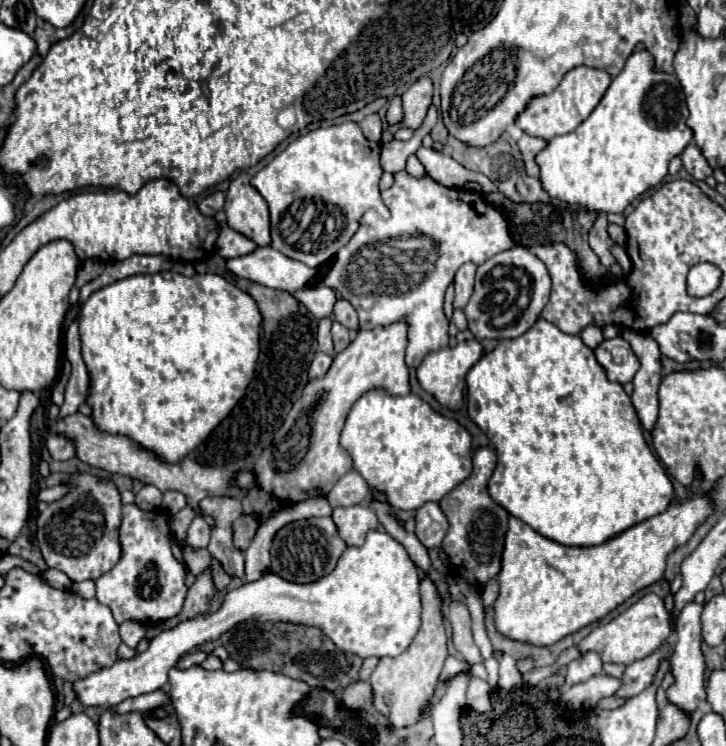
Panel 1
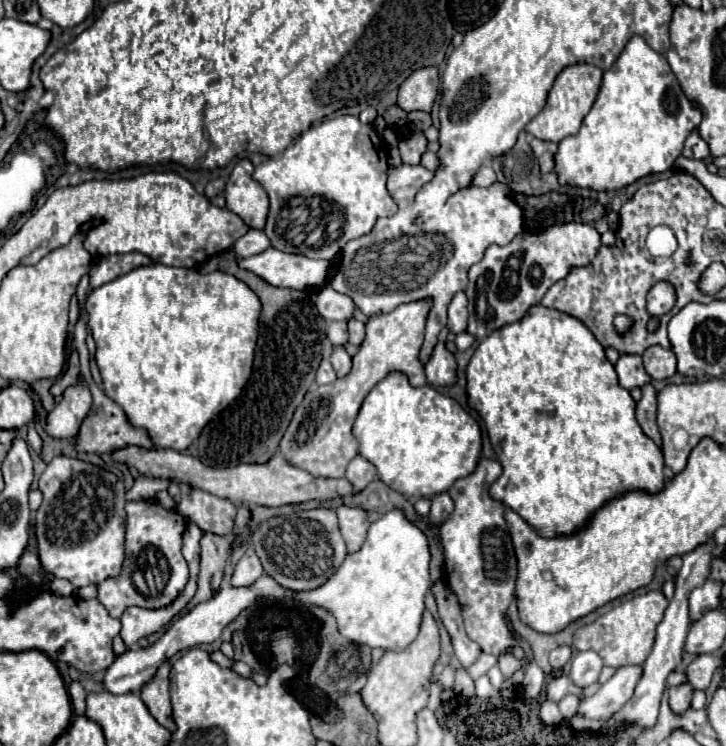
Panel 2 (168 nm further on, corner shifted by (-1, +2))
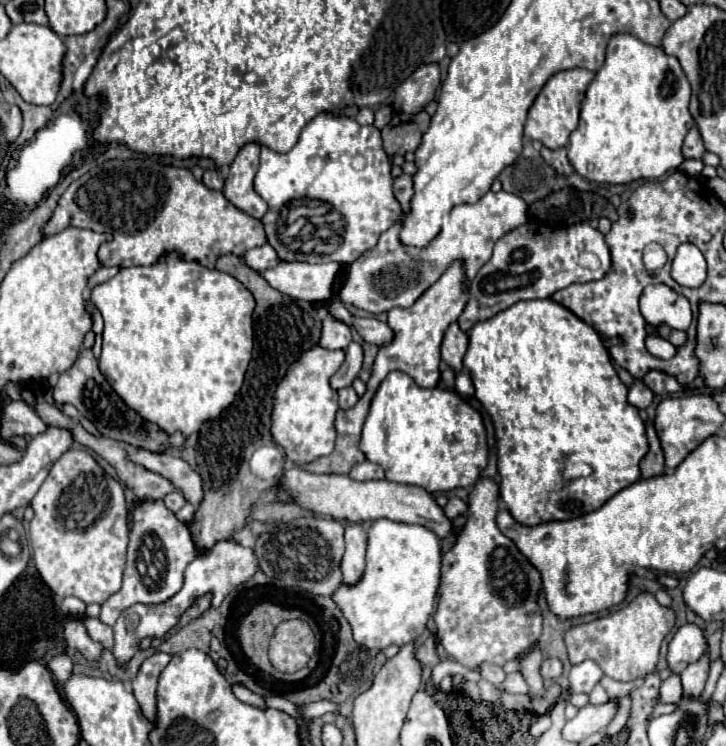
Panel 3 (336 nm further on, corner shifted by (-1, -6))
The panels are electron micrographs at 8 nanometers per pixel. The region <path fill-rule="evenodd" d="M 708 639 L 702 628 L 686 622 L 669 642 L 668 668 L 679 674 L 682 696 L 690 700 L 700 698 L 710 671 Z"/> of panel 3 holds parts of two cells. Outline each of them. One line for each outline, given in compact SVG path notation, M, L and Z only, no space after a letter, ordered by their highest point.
M686 622L678 629L674 638L669 642L667 652L668 668L673 674L680 674L691 665L708 654L708 639L702 628L694 623Z
M705 654L699 661L691 663L684 671L681 671L679 676L681 679L683 698L688 698L690 700L700 698L709 676L710 665L709 655Z

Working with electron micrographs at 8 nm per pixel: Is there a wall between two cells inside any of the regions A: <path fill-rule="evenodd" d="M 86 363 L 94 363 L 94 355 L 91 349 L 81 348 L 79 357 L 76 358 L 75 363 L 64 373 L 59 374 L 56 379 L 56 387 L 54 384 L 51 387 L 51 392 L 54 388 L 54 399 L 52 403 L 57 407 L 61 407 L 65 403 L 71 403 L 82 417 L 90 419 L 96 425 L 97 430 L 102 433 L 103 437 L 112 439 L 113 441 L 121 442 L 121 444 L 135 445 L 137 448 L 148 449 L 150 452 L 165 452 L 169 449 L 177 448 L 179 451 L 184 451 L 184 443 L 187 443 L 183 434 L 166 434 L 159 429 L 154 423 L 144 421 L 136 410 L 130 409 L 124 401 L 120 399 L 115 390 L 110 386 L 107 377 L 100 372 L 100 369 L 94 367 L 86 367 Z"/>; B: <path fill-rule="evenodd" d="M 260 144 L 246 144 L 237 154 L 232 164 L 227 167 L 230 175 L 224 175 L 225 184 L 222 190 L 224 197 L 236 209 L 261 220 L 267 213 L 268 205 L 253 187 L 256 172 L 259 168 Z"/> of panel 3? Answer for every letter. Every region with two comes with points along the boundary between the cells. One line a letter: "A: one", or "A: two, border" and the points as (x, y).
A: one
B: one

